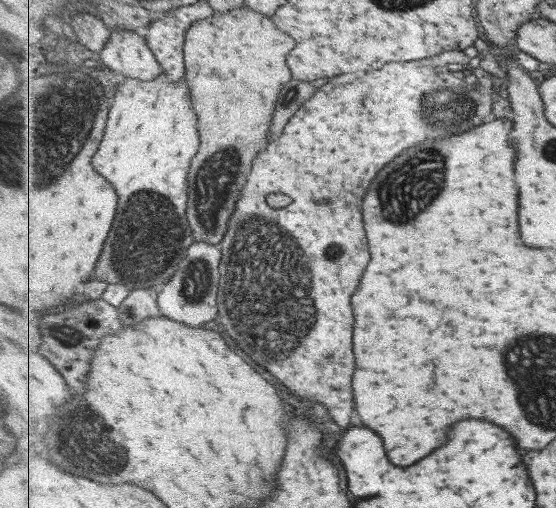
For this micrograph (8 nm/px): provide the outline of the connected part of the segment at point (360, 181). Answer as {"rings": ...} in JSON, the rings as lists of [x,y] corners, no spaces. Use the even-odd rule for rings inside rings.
{"rings":[[[448,51],[440,53],[436,57],[424,59],[421,61],[410,62],[394,62],[394,64],[386,63],[384,68],[380,70],[372,70],[372,72],[356,72],[356,74],[342,74],[337,77],[330,78],[328,84],[324,84],[316,96],[312,100],[308,100],[298,114],[288,122],[284,134],[274,140],[270,144],[270,148],[266,148],[254,164],[254,170],[244,186],[242,198],[238,202],[238,210],[234,212],[234,218],[230,220],[230,230],[224,238],[224,242],[220,244],[224,258],[220,264],[220,272],[222,272],[222,280],[220,280],[220,291],[218,291],[219,304],[219,321],[221,322],[225,335],[232,336],[238,346],[252,356],[252,360],[256,360],[260,366],[264,366],[272,376],[276,376],[284,386],[288,386],[294,396],[302,397],[302,400],[316,400],[320,404],[326,406],[328,414],[332,420],[341,429],[346,429],[350,426],[350,418],[354,414],[354,390],[352,390],[352,378],[354,378],[354,370],[356,370],[356,358],[354,358],[354,308],[352,308],[352,296],[356,294],[360,280],[368,268],[370,262],[370,250],[368,250],[368,238],[366,238],[366,230],[364,230],[364,212],[362,212],[362,200],[372,184],[372,180],[378,176],[380,170],[384,170],[390,162],[394,162],[402,152],[406,152],[408,148],[414,148],[422,142],[428,140],[428,122],[424,120],[422,114],[422,99],[430,92],[439,90],[442,80],[438,76],[438,68],[448,66],[448,64],[468,64],[470,56],[466,56],[463,51]],[[270,194],[288,194],[292,198],[292,204],[282,208],[282,210],[274,210],[272,206],[268,206],[266,198]]]}

